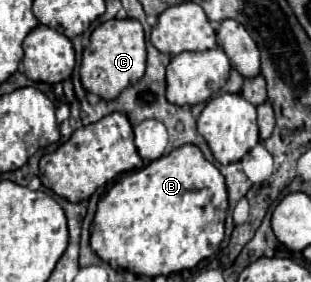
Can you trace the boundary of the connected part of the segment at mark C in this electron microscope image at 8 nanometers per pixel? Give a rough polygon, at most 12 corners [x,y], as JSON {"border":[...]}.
{"border":[[111,19],[91,33],[81,83],[115,99],[145,73],[137,19]]}

